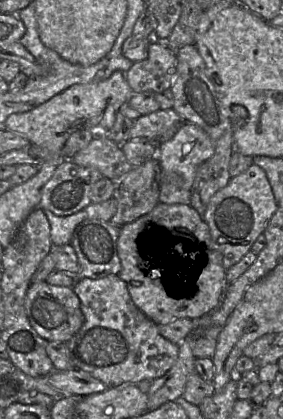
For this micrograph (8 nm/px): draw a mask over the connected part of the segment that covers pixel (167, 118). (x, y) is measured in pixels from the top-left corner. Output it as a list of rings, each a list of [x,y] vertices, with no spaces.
[[[173,108],[159,109],[134,120],[128,139],[143,137],[155,144],[170,140],[185,120]]]

